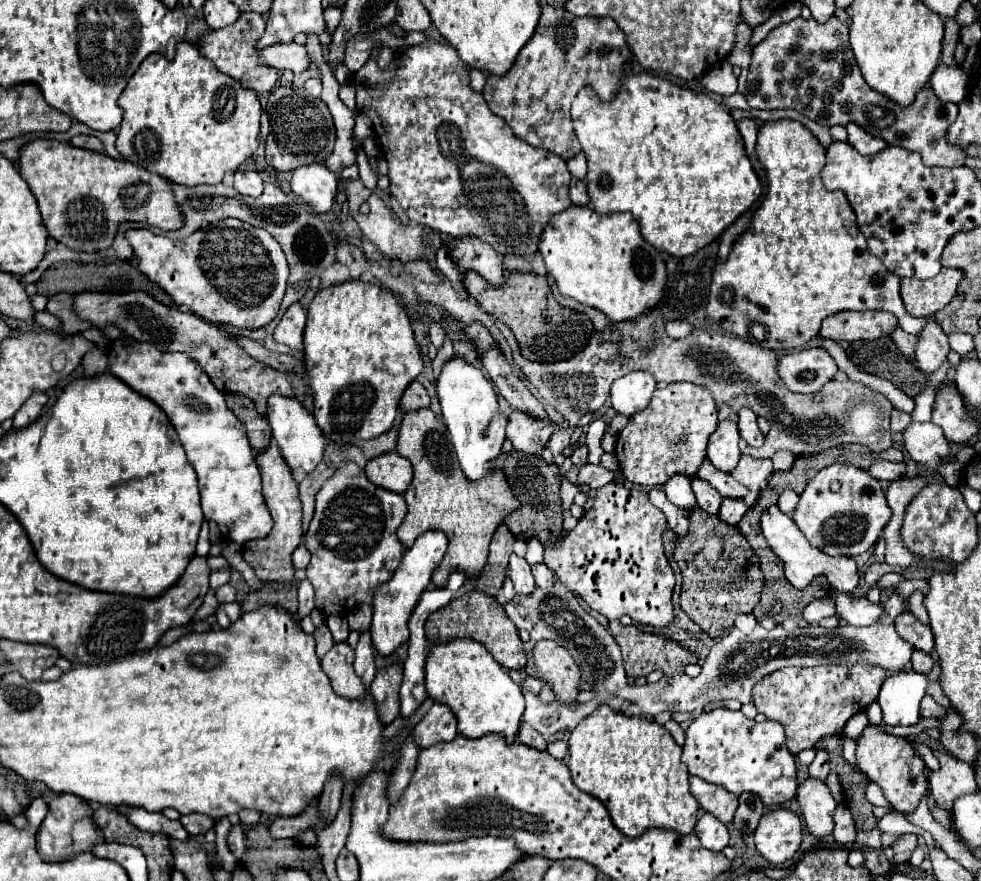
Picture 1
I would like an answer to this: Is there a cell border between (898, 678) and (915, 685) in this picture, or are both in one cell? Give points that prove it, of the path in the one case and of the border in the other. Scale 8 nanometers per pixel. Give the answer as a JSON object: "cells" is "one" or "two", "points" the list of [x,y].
{"cells":"one","points":[[907,683]]}

